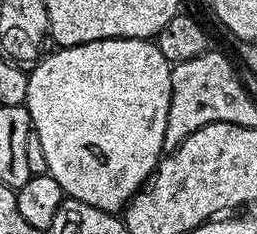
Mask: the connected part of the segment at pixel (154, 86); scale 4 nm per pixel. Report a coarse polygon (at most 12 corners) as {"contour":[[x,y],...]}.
{"contour":[[151,40],[48,51],[25,105],[64,197],[122,213],[164,151]]}

